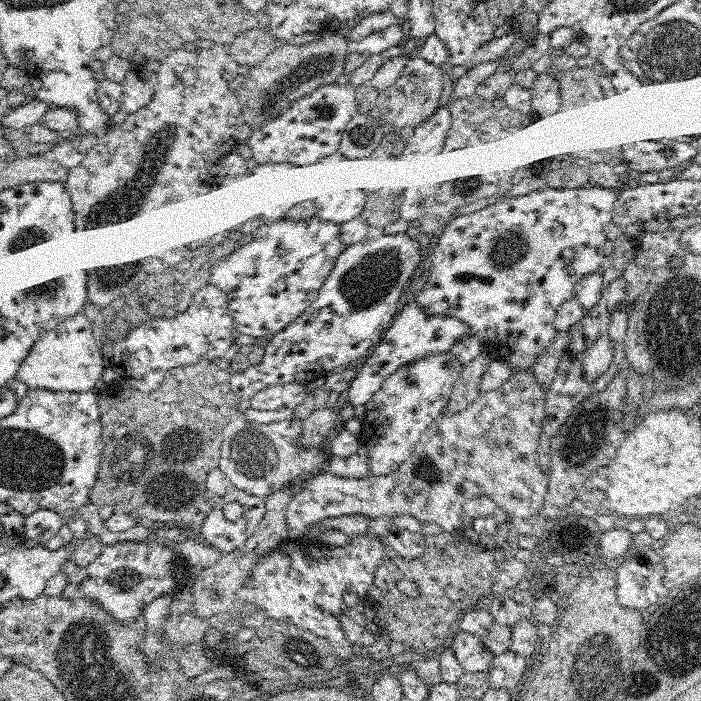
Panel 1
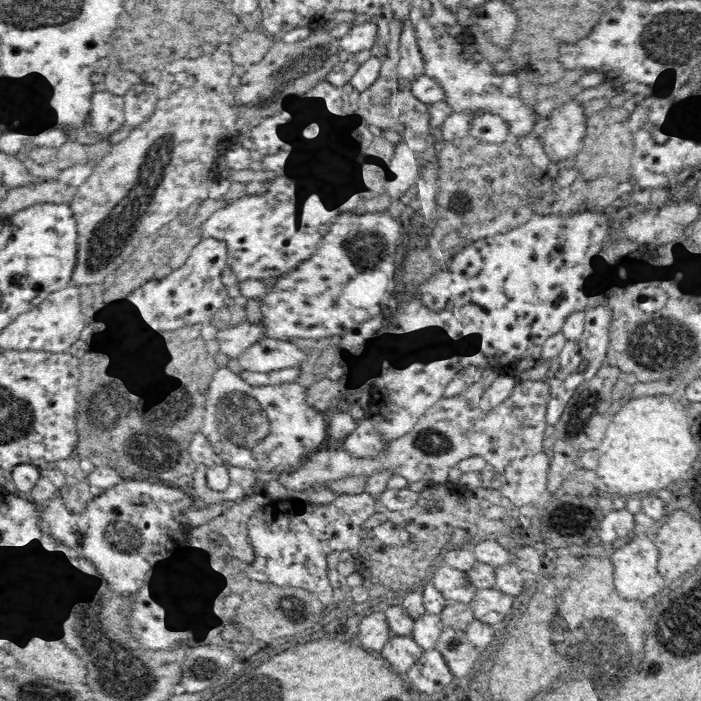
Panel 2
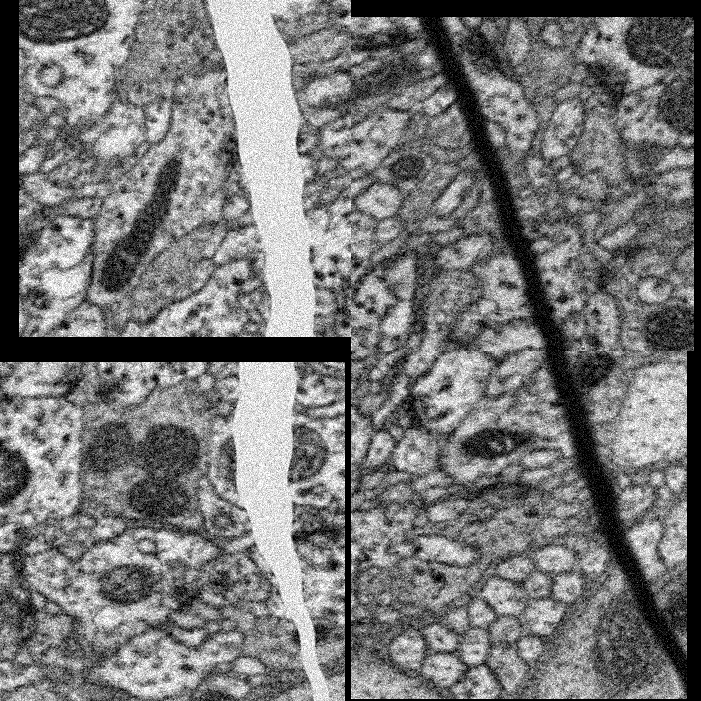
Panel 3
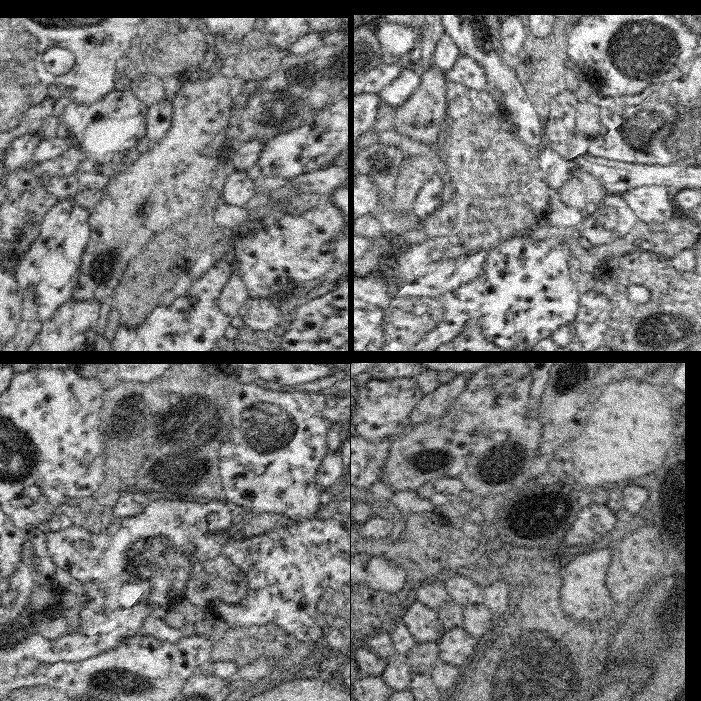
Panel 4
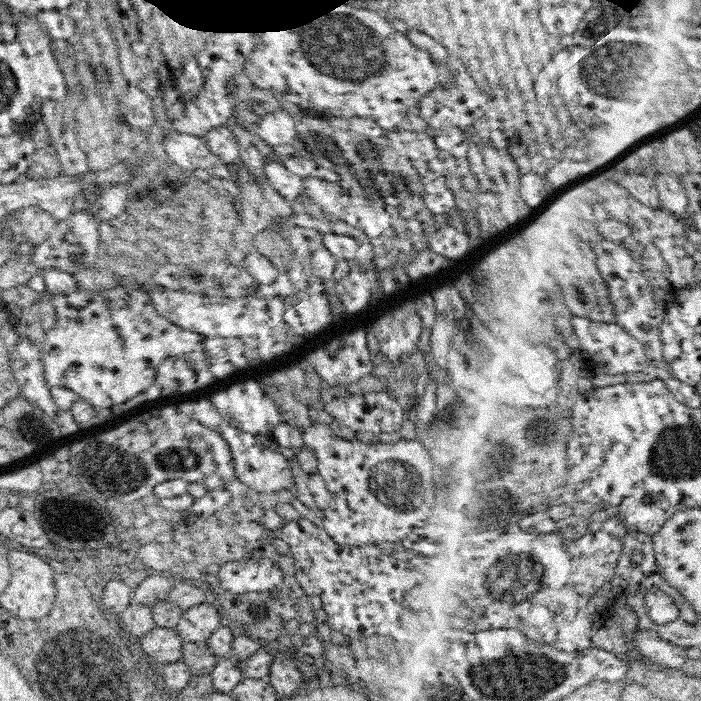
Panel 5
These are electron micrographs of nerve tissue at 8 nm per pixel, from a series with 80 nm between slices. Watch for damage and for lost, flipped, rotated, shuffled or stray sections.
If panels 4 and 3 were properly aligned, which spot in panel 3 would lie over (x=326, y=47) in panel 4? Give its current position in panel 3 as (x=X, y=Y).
(x=370, y=62)

